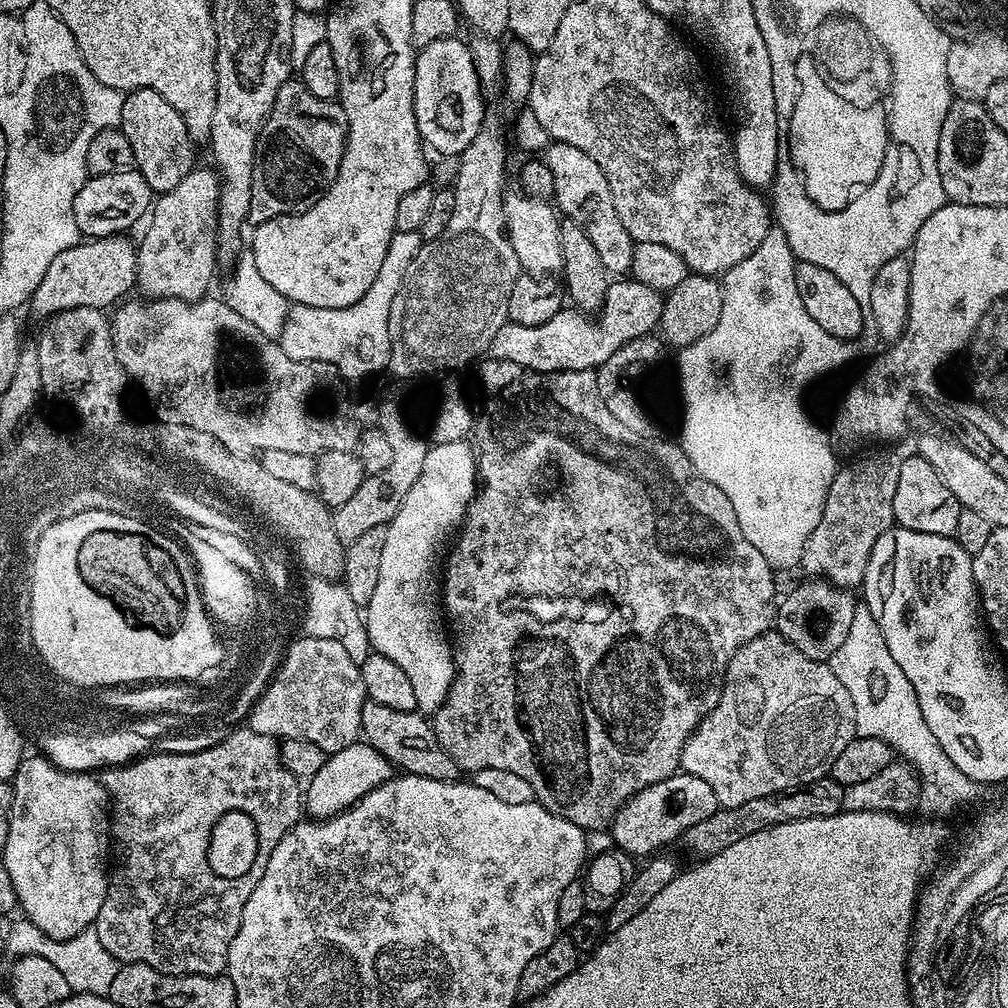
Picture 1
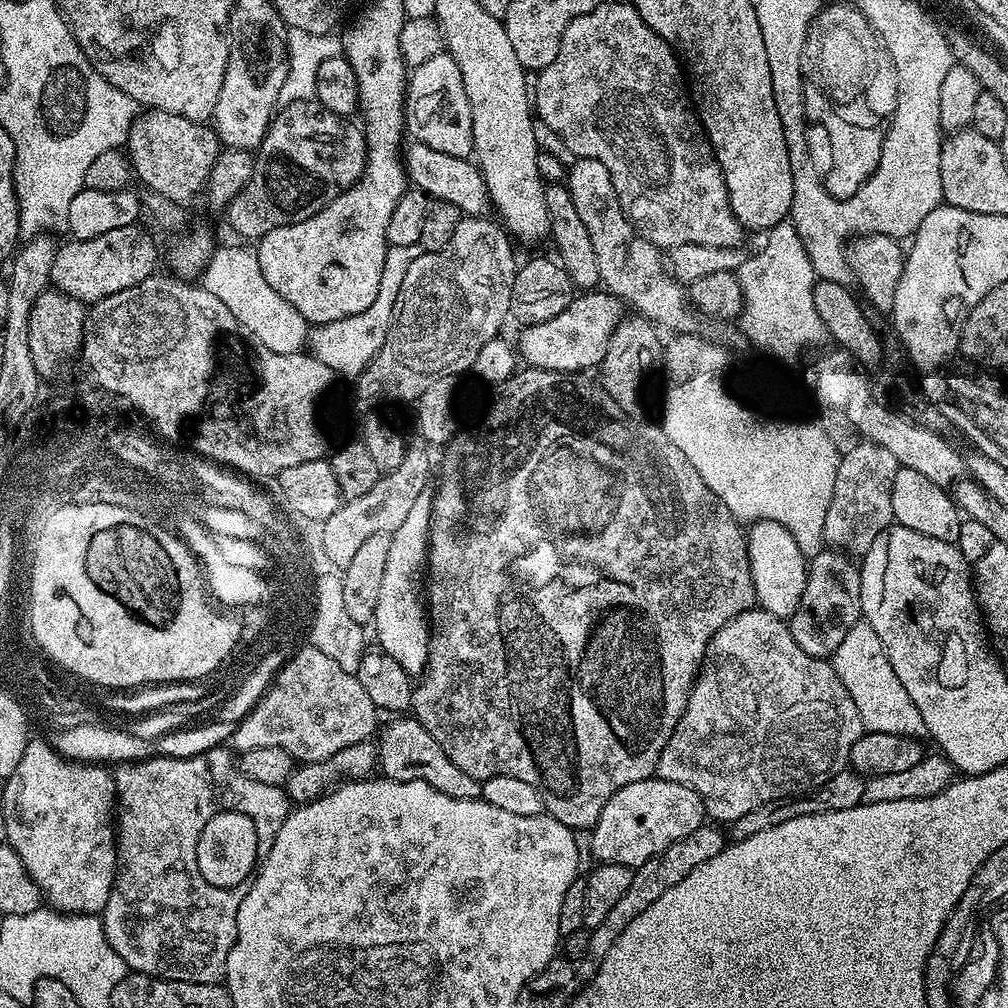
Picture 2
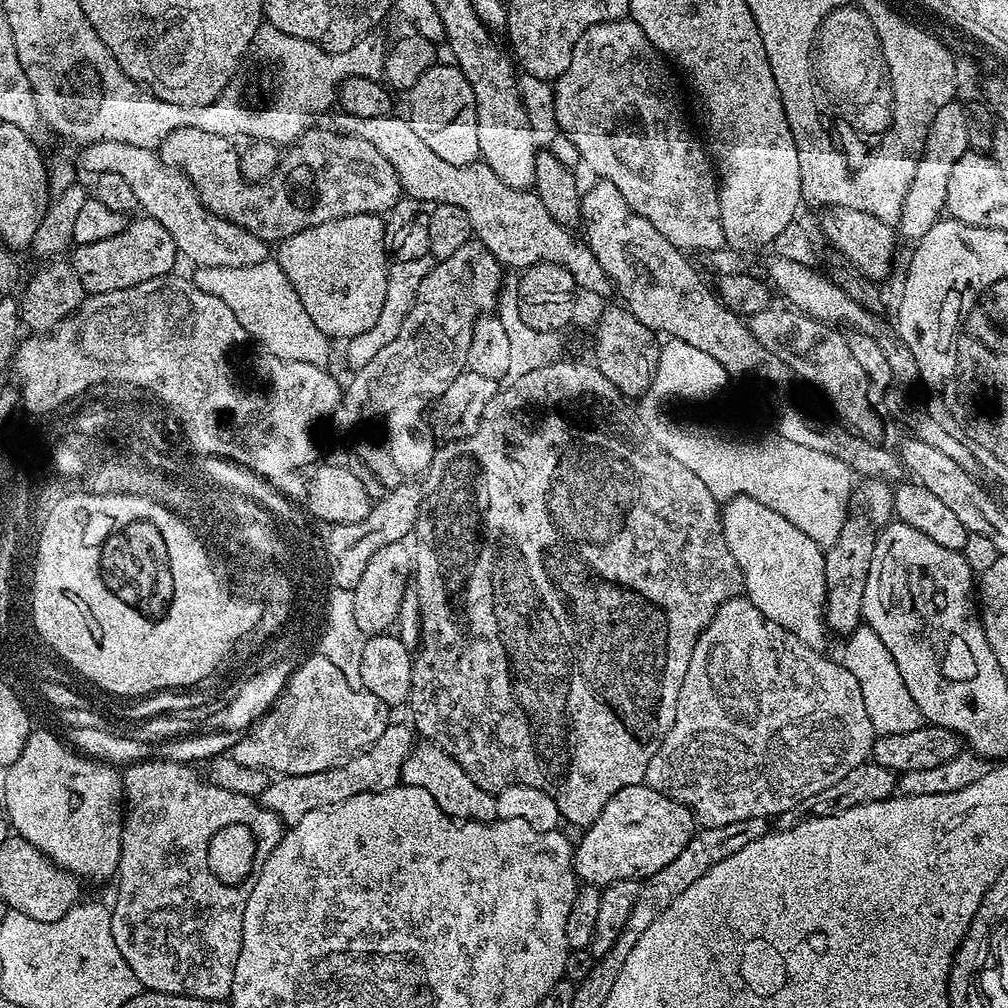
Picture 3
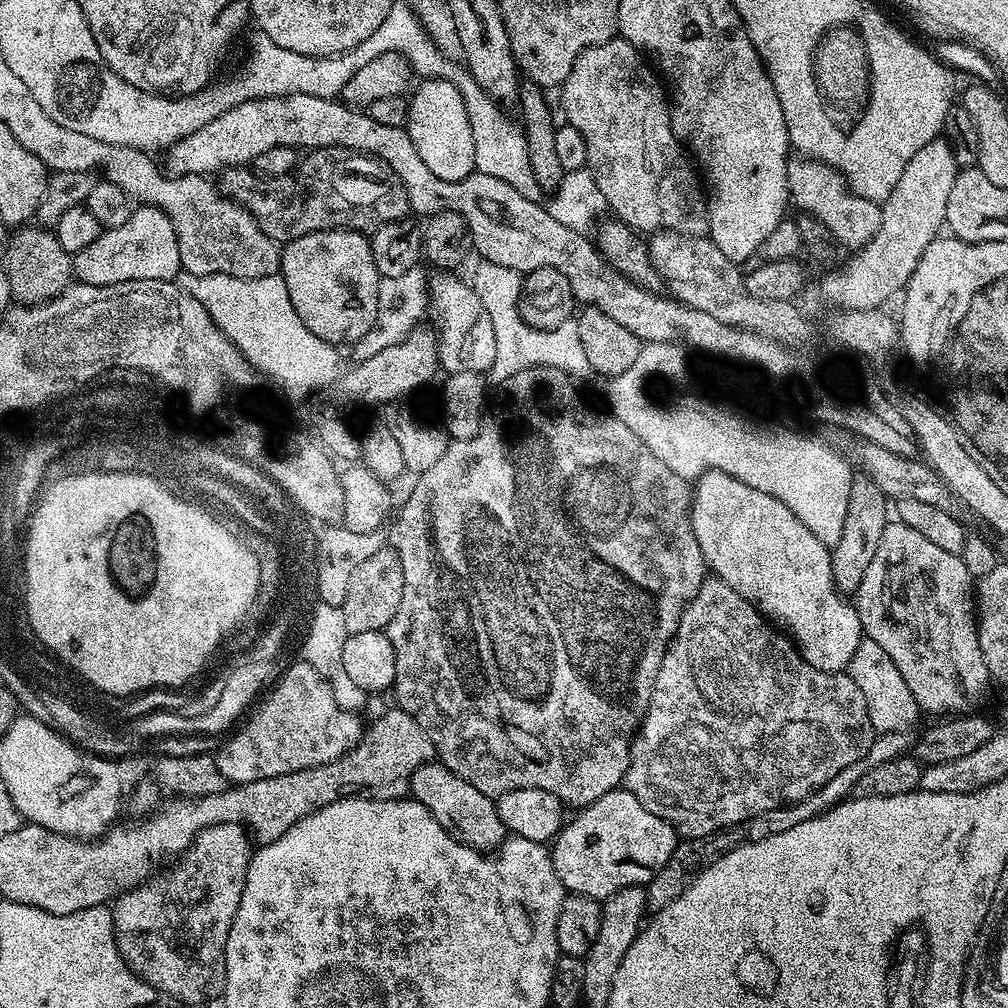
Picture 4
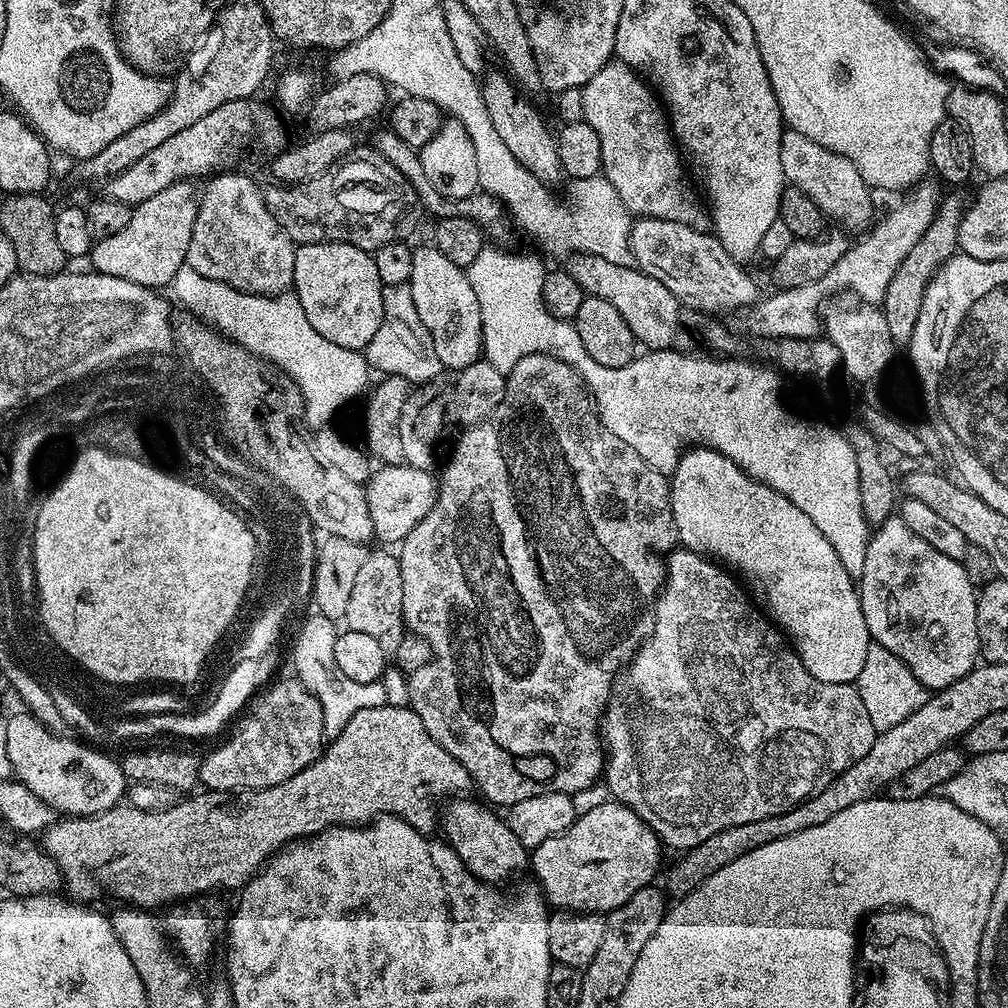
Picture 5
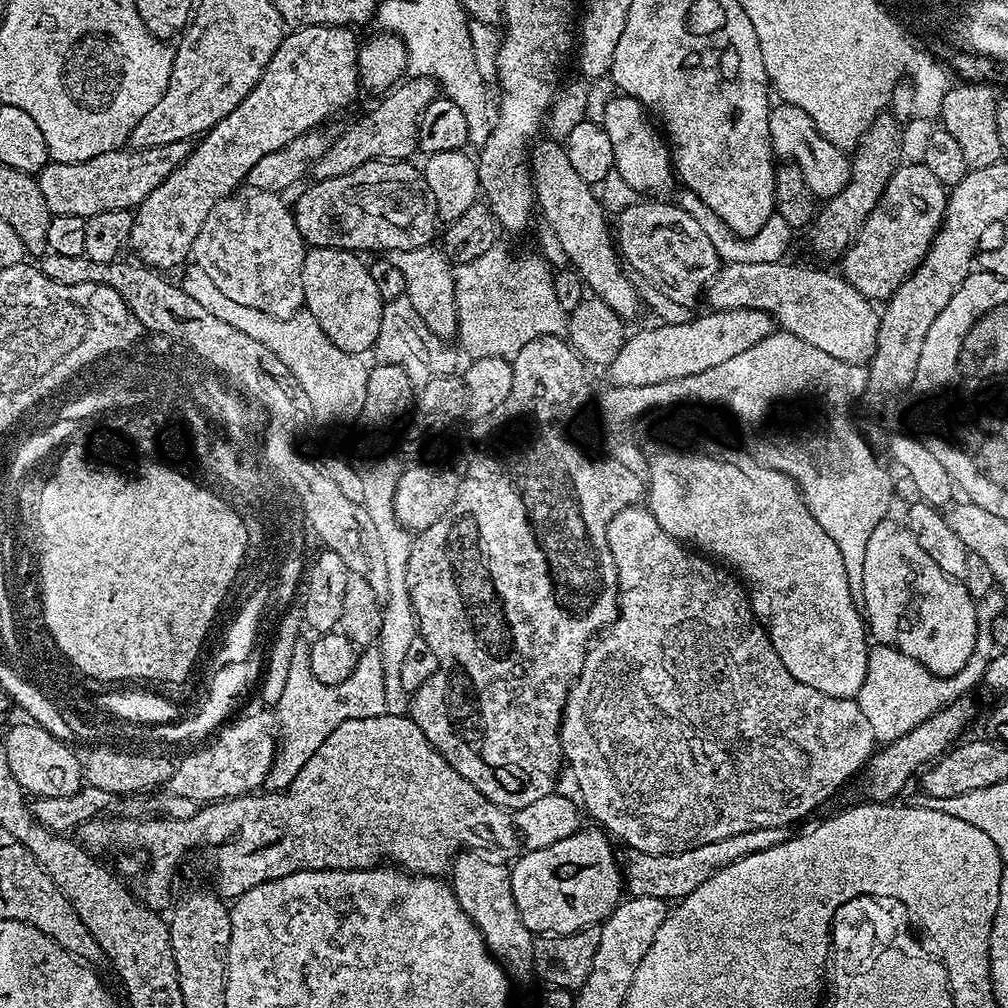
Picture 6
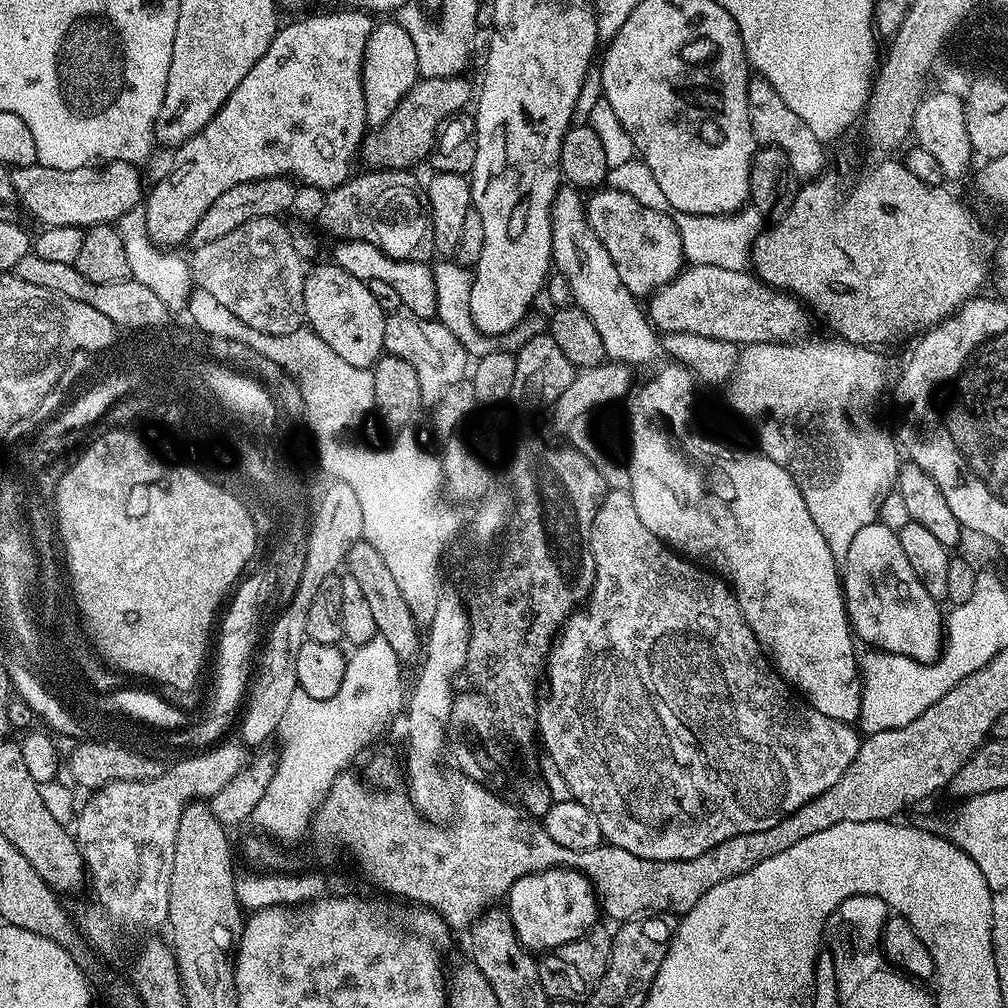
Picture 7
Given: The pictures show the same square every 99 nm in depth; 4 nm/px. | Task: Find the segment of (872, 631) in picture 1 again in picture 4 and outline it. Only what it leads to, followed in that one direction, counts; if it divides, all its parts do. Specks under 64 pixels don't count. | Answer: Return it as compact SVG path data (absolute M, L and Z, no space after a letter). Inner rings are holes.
M867 638L861 639L846 671L854 678L854 682L858 682L862 698L866 698L866 710L870 714L873 733L907 733L907 728L915 722L916 715L921 715L922 709L918 706L914 694L910 694L910 686L906 686L902 674L898 674L898 666L890 662L890 654L886 654L886 650L878 646L878 642Z

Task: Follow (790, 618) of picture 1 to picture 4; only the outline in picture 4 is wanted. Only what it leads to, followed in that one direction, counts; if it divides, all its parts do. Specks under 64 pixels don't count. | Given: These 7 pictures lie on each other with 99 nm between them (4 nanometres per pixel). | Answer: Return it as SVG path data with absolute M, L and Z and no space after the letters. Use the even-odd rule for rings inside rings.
M857 471L850 482L850 502L846 502L846 522L842 525L842 538L831 545L832 573L841 593L854 594L860 589L866 566L878 554L878 542L882 542L882 530L890 522L890 501L878 490L878 486L866 473Z

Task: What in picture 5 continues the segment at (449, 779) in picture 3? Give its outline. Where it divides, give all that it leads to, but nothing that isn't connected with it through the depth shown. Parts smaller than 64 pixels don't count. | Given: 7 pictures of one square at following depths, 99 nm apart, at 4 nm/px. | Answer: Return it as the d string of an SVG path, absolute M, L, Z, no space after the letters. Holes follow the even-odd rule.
M452 798L442 808L442 828L444 824L443 839L463 860L464 865L471 870L473 876L485 882L497 882L503 876L512 876L516 868L529 863L529 849L514 838L514 830L510 830L507 819L495 816L491 807L483 803L475 804L468 798Z

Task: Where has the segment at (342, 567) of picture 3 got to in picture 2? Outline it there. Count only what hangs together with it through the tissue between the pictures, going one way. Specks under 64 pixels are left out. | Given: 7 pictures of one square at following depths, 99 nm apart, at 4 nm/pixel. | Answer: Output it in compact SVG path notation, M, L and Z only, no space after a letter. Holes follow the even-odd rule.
M409 443L405 447L402 466L398 466L398 470L383 473L380 480L374 482L374 487L368 493L362 494L362 498L344 500L340 508L323 521L323 545L326 546L327 557L333 569L342 570L350 566L354 553L362 547L366 538L371 538L373 534L391 534L398 530L404 519L410 518L410 509L414 502L425 495L427 488L424 487L428 484L432 460L428 457L429 449L423 443L415 443Z

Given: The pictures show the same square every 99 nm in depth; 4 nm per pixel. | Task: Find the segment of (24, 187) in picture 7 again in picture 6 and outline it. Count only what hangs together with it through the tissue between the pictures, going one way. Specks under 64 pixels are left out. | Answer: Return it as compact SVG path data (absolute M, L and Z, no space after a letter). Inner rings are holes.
M189 141L170 142L166 146L137 148L135 150L113 150L103 152L89 160L77 164L57 164L49 162L38 173L42 198L46 198L46 207L53 216L89 217L102 214L102 210L135 210L140 203L174 170L189 154Z

